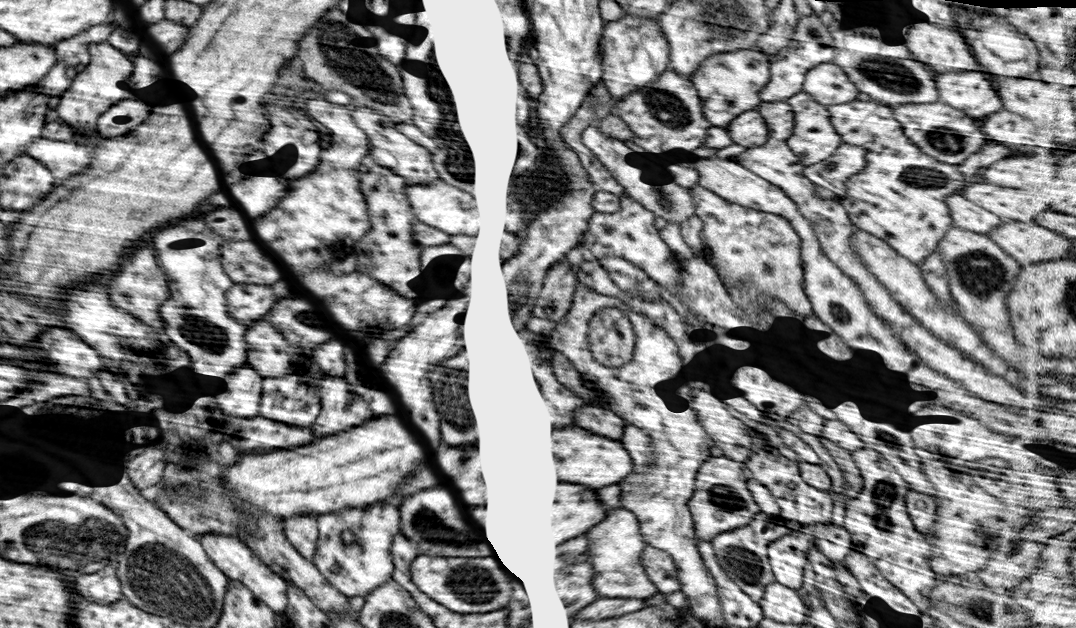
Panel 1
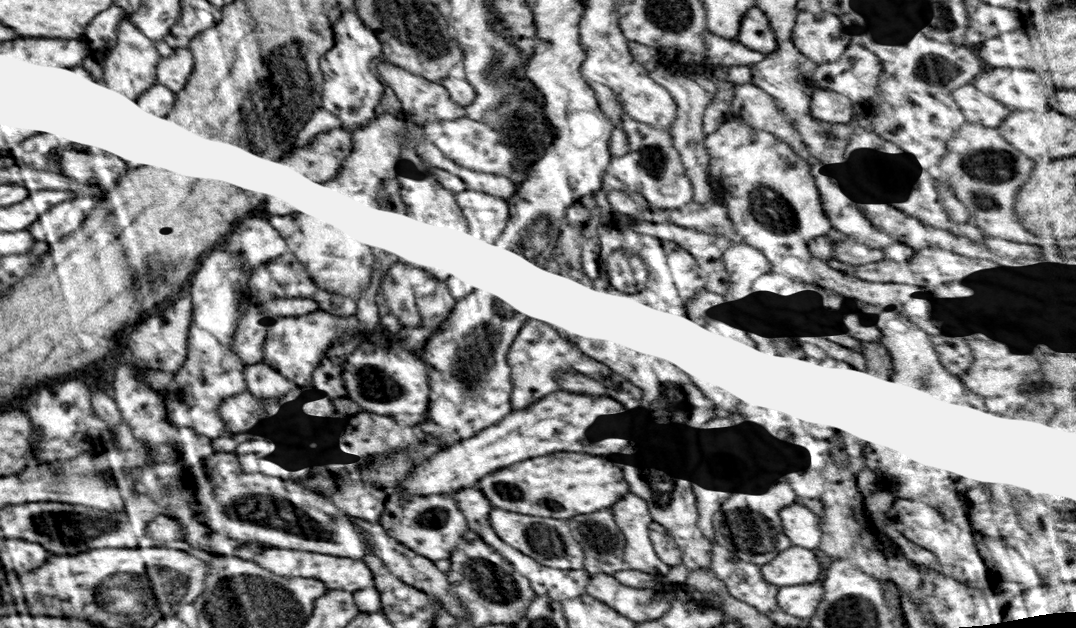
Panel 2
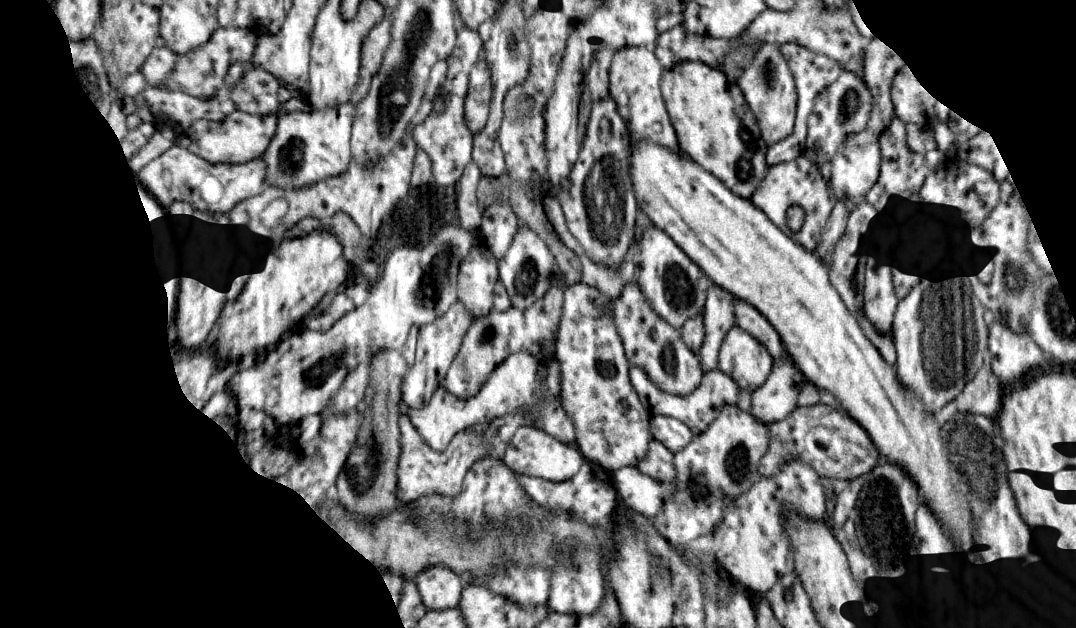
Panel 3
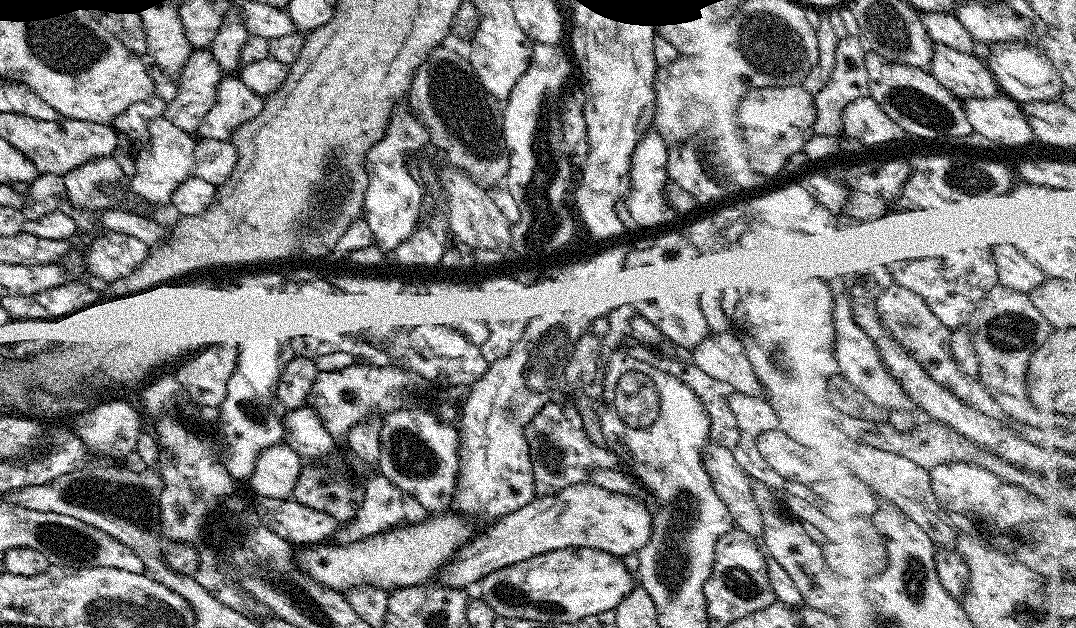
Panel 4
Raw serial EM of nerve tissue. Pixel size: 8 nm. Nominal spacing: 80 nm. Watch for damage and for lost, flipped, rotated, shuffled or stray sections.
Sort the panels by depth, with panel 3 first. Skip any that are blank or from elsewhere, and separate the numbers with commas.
3, 1, 4, 2

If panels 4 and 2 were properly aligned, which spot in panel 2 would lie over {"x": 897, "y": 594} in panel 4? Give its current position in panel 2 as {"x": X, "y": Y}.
{"x": 888, "y": 454}

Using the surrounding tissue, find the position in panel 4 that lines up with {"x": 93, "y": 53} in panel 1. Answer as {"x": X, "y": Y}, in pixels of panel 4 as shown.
{"x": 151, "y": 132}

